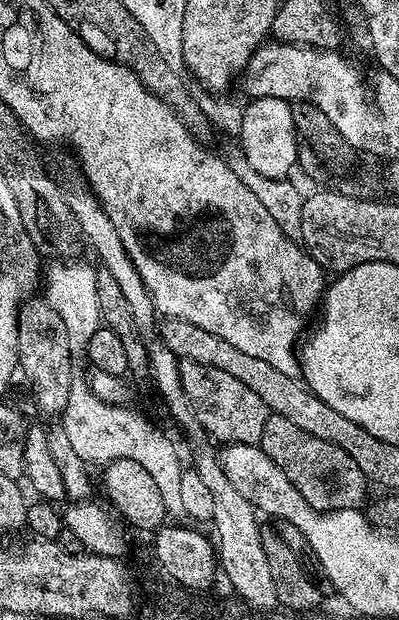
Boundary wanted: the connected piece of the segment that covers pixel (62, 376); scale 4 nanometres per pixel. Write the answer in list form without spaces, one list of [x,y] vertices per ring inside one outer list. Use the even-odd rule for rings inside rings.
[[[43,297],[24,298],[19,305],[17,317],[17,353],[18,370],[31,382],[31,399],[43,415],[62,416],[69,404],[71,378],[71,360],[69,338],[60,314],[54,311]]]

